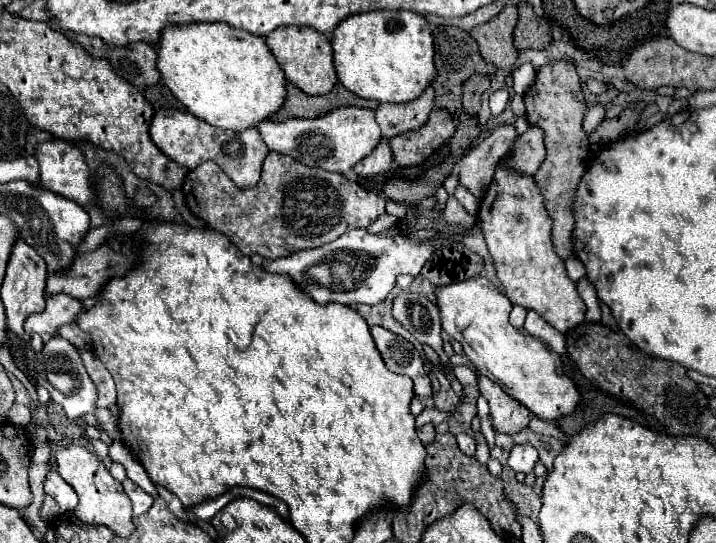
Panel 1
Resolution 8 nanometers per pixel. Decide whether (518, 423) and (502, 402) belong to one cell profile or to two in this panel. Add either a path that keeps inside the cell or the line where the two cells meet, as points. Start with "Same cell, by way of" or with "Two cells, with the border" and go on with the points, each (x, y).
Same cell, by way of (516, 409)

